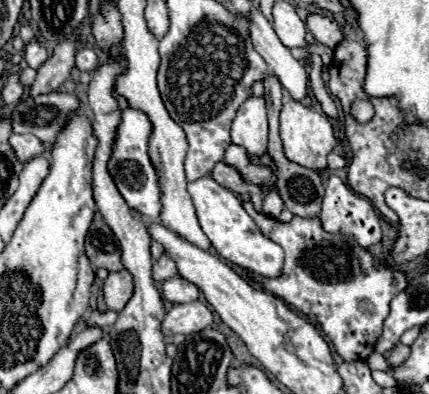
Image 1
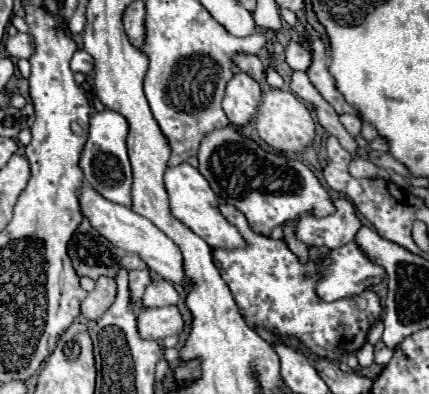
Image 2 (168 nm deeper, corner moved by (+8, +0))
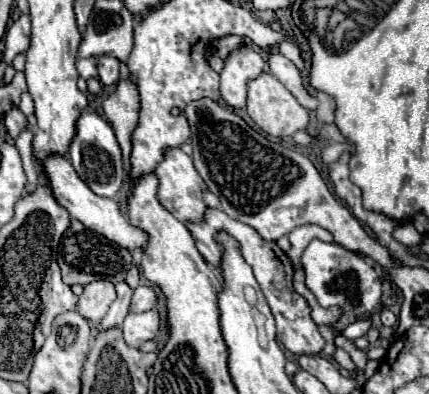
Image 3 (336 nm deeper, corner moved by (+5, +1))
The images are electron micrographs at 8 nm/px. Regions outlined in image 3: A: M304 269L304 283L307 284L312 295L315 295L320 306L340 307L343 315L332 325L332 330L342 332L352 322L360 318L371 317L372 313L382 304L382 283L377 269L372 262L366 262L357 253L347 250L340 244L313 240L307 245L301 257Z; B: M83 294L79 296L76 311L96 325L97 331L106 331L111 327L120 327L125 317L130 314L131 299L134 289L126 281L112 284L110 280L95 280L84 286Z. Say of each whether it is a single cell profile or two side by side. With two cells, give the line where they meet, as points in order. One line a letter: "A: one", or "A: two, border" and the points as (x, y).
A: one
B: two, border (114, 285), (115, 298), (96, 325)

